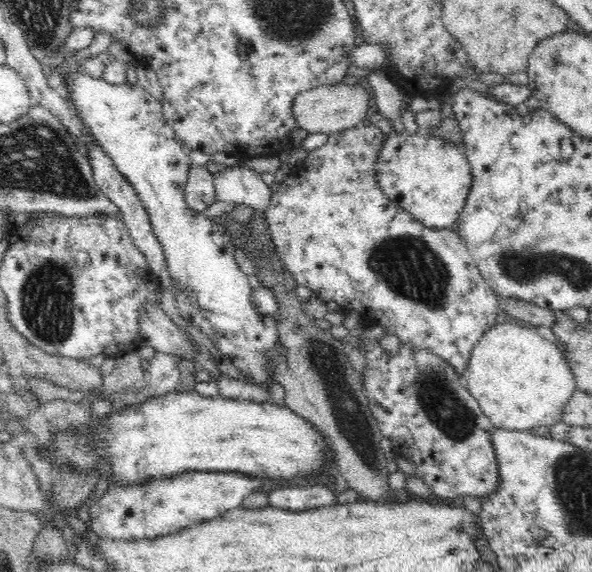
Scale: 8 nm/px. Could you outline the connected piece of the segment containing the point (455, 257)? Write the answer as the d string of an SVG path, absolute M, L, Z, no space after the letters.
M378 126L357 127L329 134L329 138L324 145L308 152L308 155L295 165L290 165L290 172L285 180L281 181L272 194L271 202L266 209L265 219L269 232L271 233L271 241L275 245L280 261L284 264L286 271L291 273L295 283L304 285L308 289L312 289L313 295L322 301L336 301L340 309L347 313L357 314L359 325L365 328L372 328L380 325L386 329L385 335L396 335L403 343L409 344L415 349L429 349L444 361L447 361L460 376L463 375L468 367L468 361L472 353L472 349L486 331L494 327L497 323L496 313L498 313L499 295L494 293L479 272L478 266L475 264L472 254L468 251L468 247L459 233L454 228L428 228L421 225L412 214L404 211L395 203L392 203L388 196L381 190L380 183L377 182L378 173L375 172L375 163L380 148L385 145L385 137L387 135L378 128Z

